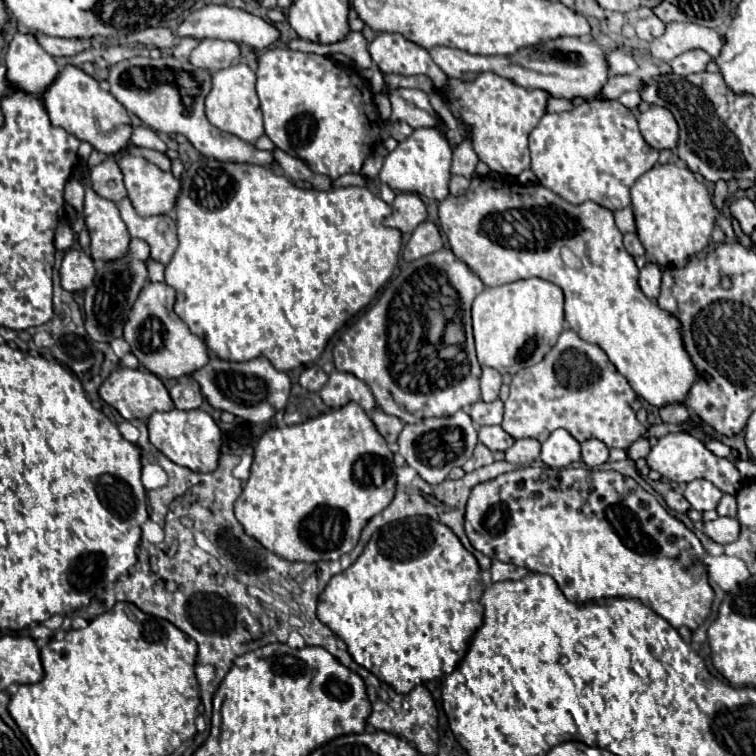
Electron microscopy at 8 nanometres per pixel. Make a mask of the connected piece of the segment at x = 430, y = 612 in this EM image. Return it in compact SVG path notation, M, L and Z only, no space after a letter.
M413 516L413 518L405 518L405 520L399 520L395 524L389 524L381 530L377 530L369 544L365 546L363 554L347 568L343 570L341 574L333 576L331 582L327 584L327 588L319 594L319 602L317 602L317 618L329 626L345 644L347 644L347 650L349 654L353 656L353 660L367 668L371 674L379 676L379 680L387 682L389 686L395 688L395 692L399 694L407 694L411 692L411 688L427 682L427 680L433 680L433 678L439 678L439 676L447 676L451 674L459 662L463 660L463 656L467 654L467 648L469 648L469 642L471 642L471 636L475 634L475 630L483 624L483 616L481 616L481 604L479 604L479 598L483 594L483 582L481 582L481 568L475 560L475 556L463 548L463 544L459 542L459 538L455 536L455 532L451 528L447 528L445 524L437 522L437 520L431 520L427 516Z

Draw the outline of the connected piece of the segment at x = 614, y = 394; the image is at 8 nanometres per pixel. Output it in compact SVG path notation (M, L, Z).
M565 330L559 336L557 344L551 348L551 352L547 352L547 356L539 364L519 370L513 376L509 388L511 388L511 394L505 402L505 414L503 414L501 428L513 438L535 438L539 442L545 442L553 430L565 428L577 442L597 438L605 442L609 448L627 450L647 430L635 418L635 412L631 410L635 392L629 386L629 382L617 372L617 368L611 364L611 360L599 346L581 340L573 330Z

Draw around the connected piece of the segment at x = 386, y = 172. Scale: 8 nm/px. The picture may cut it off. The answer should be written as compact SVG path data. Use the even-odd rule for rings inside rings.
M413 130L413 134L399 142L393 152L387 154L379 180L389 184L393 190L401 192L415 192L427 198L445 200L449 196L447 186L439 186L439 170L437 168L451 168L451 146L437 130Z

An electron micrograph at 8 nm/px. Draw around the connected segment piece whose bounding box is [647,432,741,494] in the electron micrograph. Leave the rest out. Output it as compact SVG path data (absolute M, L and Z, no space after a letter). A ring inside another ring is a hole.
M675 432L675 434L667 434L659 438L657 446L653 446L647 456L647 464L651 470L657 470L663 478L677 484L691 482L695 478L705 478L705 480L711 480L721 492L727 492L727 494L735 494L741 484L741 474L731 460L715 456L711 450L707 450L703 440L687 432Z

